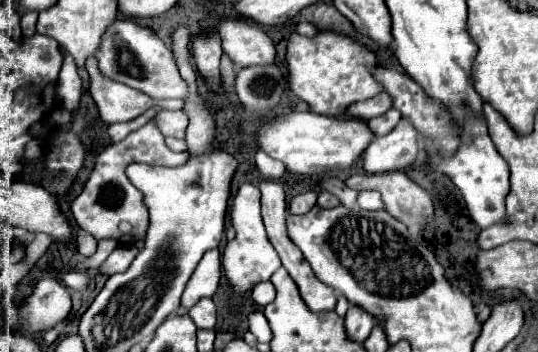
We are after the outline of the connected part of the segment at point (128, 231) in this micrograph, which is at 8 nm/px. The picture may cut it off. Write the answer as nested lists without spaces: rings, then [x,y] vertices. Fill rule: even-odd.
[[[153,123],[129,133],[123,141],[107,145],[95,161],[95,167],[75,201],[71,201],[71,211],[81,229],[91,233],[95,239],[113,237],[125,245],[143,245],[147,231],[147,209],[143,205],[141,193],[125,177],[125,167],[129,163],[151,163],[151,165],[181,165],[187,161],[185,153],[173,153],[167,149],[163,135]]]

